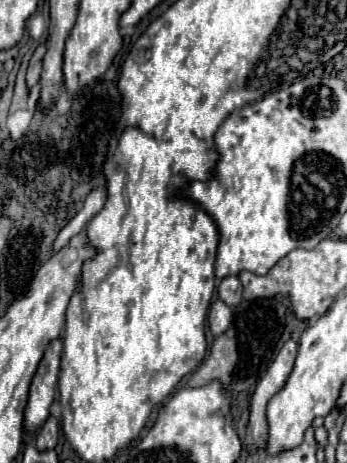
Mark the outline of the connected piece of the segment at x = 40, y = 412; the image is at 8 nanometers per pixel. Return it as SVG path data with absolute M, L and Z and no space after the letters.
M53 339L39 363L39 369L31 381L29 401L25 409L25 429L33 431L49 417L49 407L53 403L53 395L59 379L59 357L63 351L63 341Z

